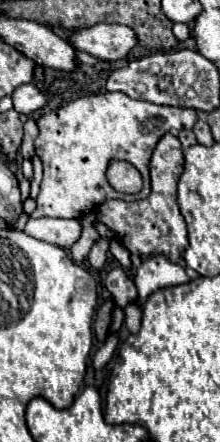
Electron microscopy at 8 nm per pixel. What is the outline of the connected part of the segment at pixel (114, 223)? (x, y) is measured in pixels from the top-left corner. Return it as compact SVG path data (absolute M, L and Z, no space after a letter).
M165 134L151 158L151 194L137 202L105 200L95 208L97 220L103 222L133 256L155 256L163 254L171 262L181 262L181 254L187 248L187 228L177 206L177 182L183 174L183 150L181 142L173 134Z

